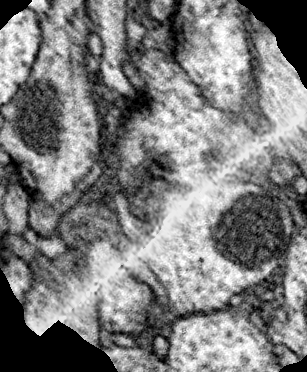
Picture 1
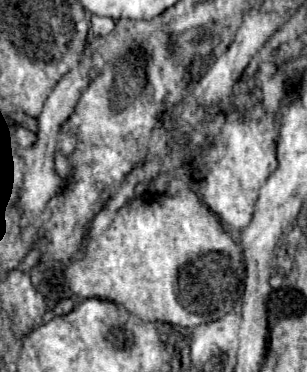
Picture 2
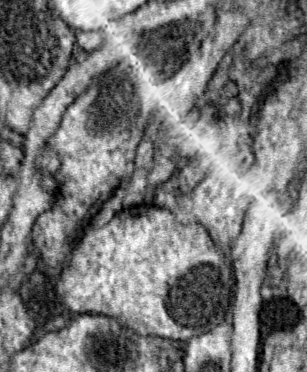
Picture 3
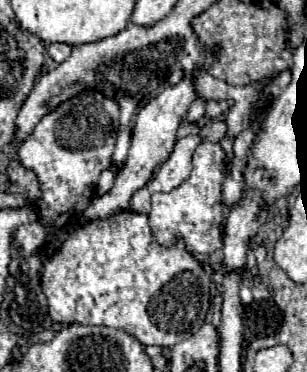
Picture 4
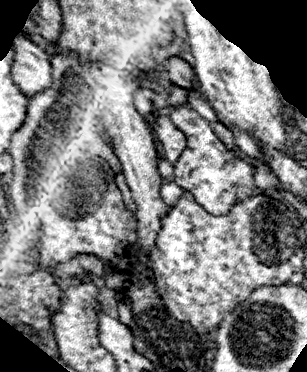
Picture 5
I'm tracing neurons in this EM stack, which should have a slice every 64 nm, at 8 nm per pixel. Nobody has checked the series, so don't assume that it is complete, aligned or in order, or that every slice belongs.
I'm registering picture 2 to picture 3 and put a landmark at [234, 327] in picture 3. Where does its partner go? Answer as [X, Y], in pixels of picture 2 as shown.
[242, 316]

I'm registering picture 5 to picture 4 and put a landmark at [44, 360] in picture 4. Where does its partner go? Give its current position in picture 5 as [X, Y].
[226, 371]

